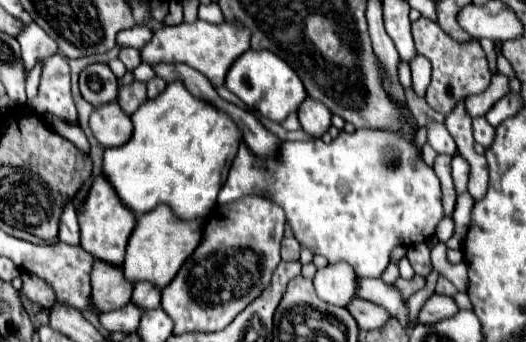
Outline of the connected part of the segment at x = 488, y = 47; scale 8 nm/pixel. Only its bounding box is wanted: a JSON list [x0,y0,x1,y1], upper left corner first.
[479,38,497,76]

